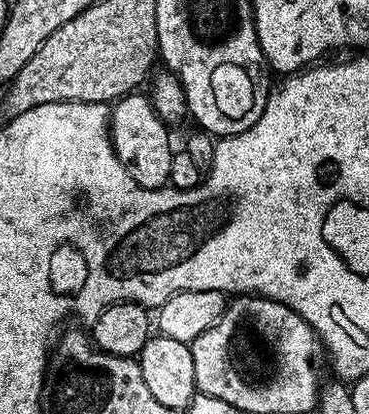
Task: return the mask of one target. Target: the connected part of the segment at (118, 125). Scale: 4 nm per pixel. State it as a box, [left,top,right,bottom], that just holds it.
[109,91,173,191]

